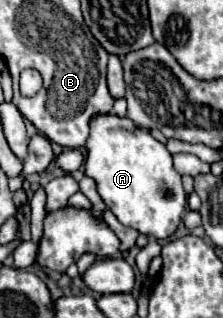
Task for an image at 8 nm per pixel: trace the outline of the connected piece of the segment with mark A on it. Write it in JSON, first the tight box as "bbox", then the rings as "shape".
{"bbox":[85,113,187,239],"shape":[[[97,113],[89,121],[89,139],[85,149],[85,175],[97,183],[101,199],[119,219],[119,223],[133,227],[139,233],[147,233],[151,239],[165,239],[175,233],[187,205],[187,195],[181,185],[181,175],[173,169],[171,153],[163,143],[159,143],[149,131],[137,127],[127,115],[119,117],[115,113]]]}

